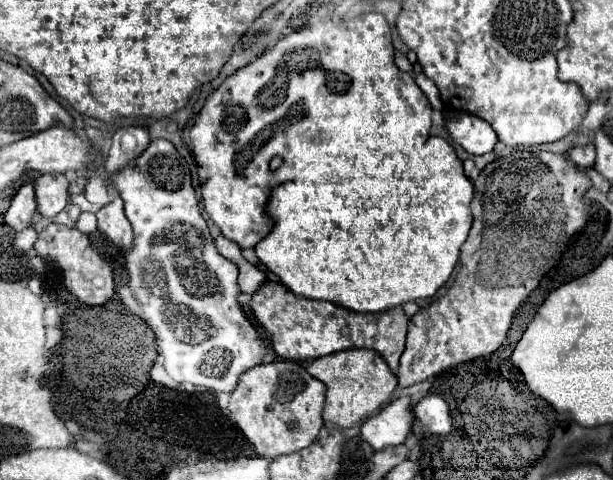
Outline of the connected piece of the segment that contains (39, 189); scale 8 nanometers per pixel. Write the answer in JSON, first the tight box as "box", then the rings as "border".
{"box":[35,173,69,217],"border":[[[51,173],[51,175],[41,175],[35,179],[35,195],[37,195],[37,203],[39,203],[39,213],[45,217],[55,217],[59,211],[65,209],[67,205],[67,189],[69,189],[69,181],[67,177],[61,173]]]}

